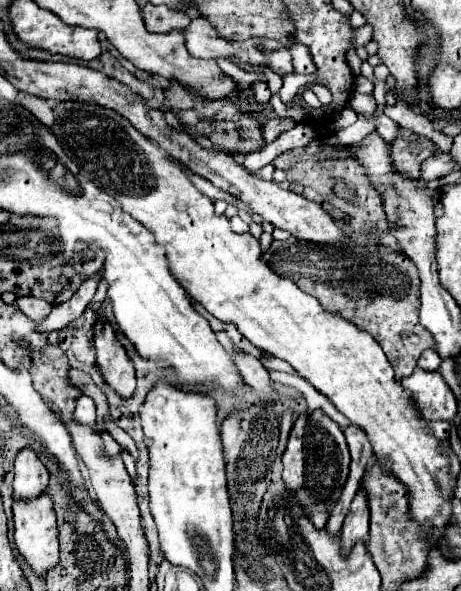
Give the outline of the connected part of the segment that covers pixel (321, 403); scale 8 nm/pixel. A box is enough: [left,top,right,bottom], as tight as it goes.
[269,371,350,430]

